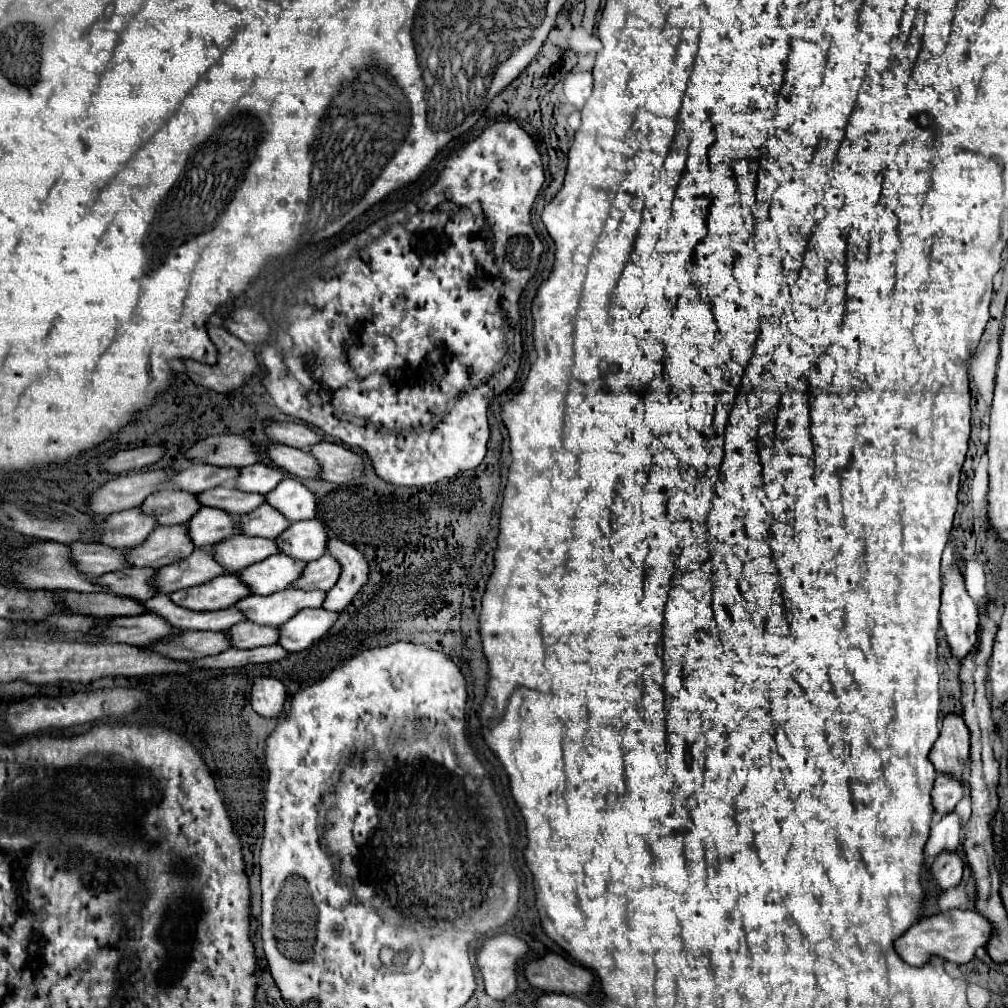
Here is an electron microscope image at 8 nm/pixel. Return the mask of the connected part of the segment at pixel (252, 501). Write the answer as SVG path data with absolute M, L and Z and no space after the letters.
M212 488L200 494L200 502L204 502L204 506L212 506L212 508L222 508L234 516L244 516L252 510L256 510L256 506L266 502L264 494L254 494L254 492L242 492L238 488Z

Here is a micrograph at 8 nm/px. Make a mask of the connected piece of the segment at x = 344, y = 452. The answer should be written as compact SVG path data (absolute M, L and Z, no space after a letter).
M320 442L310 448L310 452L322 464L322 480L346 484L356 478L362 478L362 456L342 444Z

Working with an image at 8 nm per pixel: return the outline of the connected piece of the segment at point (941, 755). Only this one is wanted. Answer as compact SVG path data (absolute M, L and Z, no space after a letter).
M950 712L944 716L938 740L930 750L930 762L938 772L946 772L962 778L964 762L970 754L970 730L962 716Z

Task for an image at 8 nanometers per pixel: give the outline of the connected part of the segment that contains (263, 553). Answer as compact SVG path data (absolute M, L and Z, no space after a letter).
M240 534L236 538L228 538L216 544L214 552L228 572L238 572L256 562L262 562L268 556L280 554L282 550L276 546L276 540L272 538Z

